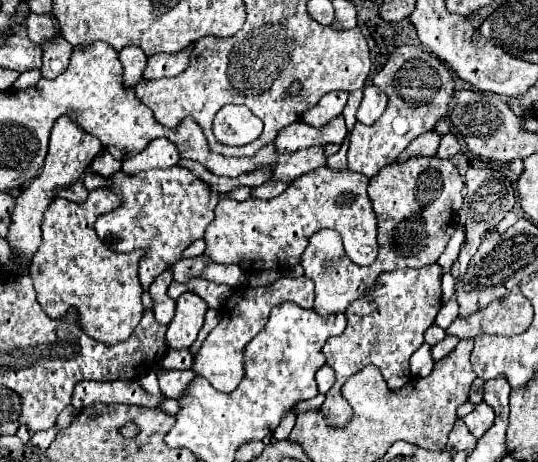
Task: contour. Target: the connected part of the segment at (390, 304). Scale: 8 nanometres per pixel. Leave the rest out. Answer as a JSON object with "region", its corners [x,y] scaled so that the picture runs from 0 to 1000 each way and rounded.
{"region":[[[812,569],[790,582],[742,582],[730,591],[708,591],[697,617],[678,630],[656,660],[645,665],[645,708],[634,725],[615,729],[604,742],[604,773],[612,794],[623,799],[626,825],[604,855],[597,894],[615,920],[645,920],[656,885],[634,859],[641,825],[682,790],[704,794],[712,820],[727,842],[745,842],[764,825],[760,777],[783,747],[786,721],[805,703],[809,682],[820,669],[820,578]]]}

